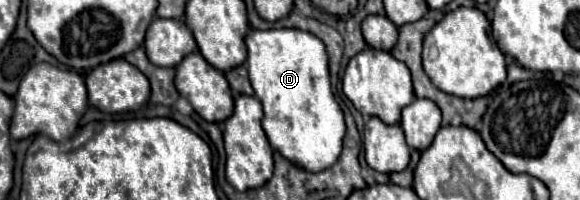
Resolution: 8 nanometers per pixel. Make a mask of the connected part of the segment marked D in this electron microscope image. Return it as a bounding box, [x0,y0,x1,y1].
[246,29,346,173]

